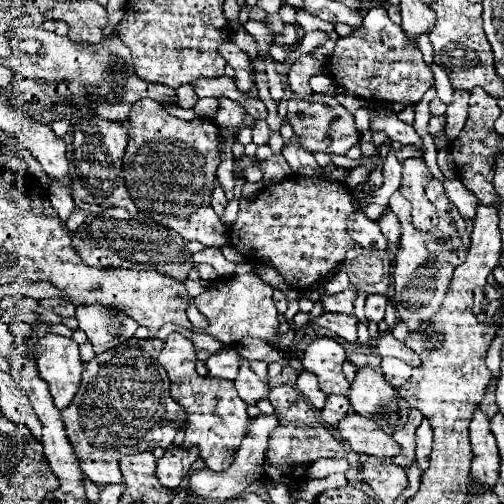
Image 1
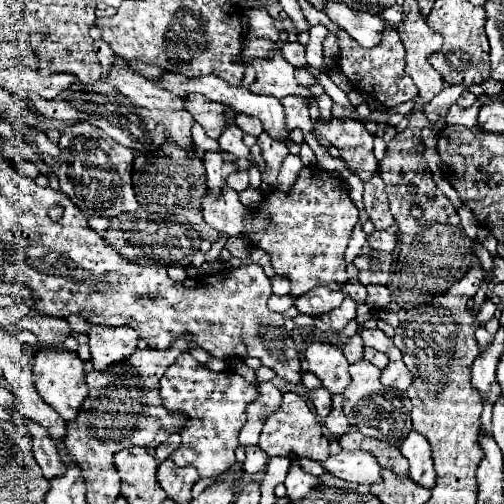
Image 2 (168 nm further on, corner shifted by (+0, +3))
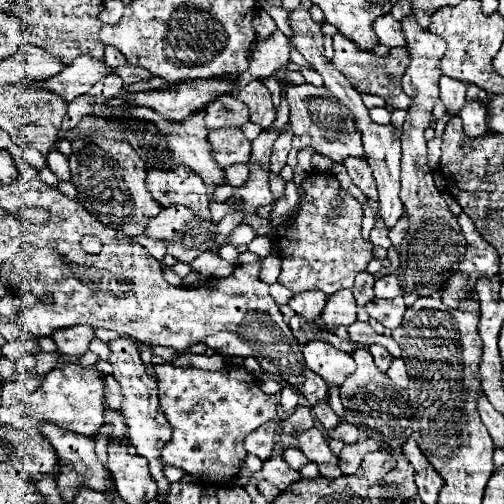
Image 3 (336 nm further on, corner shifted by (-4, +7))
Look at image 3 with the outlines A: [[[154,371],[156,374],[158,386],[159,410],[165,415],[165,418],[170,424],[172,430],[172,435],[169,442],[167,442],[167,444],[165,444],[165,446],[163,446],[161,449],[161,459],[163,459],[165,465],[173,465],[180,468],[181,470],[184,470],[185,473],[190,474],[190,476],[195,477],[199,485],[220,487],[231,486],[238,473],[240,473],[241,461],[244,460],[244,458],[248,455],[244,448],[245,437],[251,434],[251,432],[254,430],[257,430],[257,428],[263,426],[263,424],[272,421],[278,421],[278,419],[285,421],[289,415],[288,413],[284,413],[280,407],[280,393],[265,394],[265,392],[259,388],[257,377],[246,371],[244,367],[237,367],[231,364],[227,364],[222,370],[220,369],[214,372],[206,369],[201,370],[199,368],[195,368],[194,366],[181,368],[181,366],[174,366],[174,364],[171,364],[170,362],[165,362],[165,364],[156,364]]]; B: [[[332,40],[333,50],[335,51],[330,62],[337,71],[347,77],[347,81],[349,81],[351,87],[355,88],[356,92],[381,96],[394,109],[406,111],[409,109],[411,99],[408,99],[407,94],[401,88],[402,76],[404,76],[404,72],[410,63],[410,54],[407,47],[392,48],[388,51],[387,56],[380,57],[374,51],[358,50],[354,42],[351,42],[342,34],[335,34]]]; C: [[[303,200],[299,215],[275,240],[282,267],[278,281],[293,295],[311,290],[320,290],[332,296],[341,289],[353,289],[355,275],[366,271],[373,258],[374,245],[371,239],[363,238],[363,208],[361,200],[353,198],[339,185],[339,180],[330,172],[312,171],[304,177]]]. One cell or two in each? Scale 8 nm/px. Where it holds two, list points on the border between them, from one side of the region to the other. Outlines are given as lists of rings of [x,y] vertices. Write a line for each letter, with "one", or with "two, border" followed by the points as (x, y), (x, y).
A: one
B: one
C: one

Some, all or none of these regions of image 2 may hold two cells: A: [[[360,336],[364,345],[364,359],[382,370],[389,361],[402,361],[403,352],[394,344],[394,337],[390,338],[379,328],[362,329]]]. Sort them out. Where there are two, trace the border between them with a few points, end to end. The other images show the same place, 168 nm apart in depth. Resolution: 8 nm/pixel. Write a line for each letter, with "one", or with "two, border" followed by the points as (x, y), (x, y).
A: two, border (364, 347), (368, 346), (378, 349), (390, 360)

